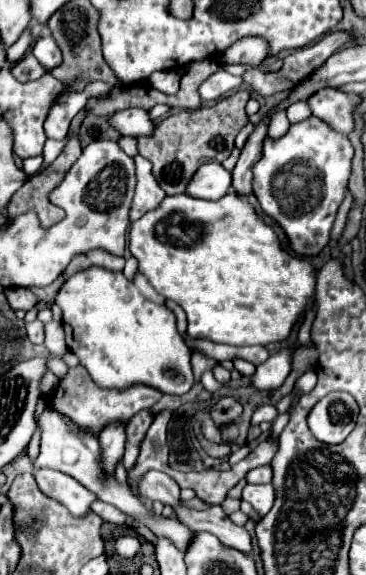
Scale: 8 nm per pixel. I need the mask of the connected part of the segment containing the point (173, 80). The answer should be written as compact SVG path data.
M157 71L149 77L149 85L153 85L163 93L175 93L179 89L177 87L179 77L181 77L181 71Z

